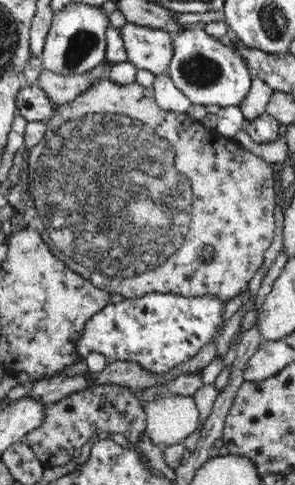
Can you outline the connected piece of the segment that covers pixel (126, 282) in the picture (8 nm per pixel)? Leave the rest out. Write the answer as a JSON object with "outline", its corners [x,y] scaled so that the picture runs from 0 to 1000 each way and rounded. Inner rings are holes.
{"outline":[[[373,161],[359,165],[319,165],[312,177],[298,177],[271,198],[224,219],[203,219],[190,235],[176,239],[149,285],[129,301],[108,309],[81,309],[81,334],[75,334],[75,367],[61,375],[61,388],[75,388],[75,400],[95,400],[81,454],[95,458],[95,470],[115,478],[136,478],[149,499],[169,507],[169,515],[231,544],[251,561],[264,561],[278,573],[305,577],[319,590],[373,602],[373,606],[414,606],[420,619],[481,614],[515,602],[576,602],[610,610],[732,610],[753,627],[773,627],[780,614],[800,606],[827,606],[841,598],[841,581],[861,573],[875,553],[895,544],[895,520],[915,511],[936,478],[929,458],[929,429],[936,429],[936,404],[929,404],[929,342],[895,334],[888,326],[847,318],[834,305],[820,305],[793,285],[766,285],[739,276],[732,268],[692,264],[678,247],[651,247],[631,231],[563,231],[529,214],[522,181],[495,181],[468,169],[454,173],[393,173]]]}

